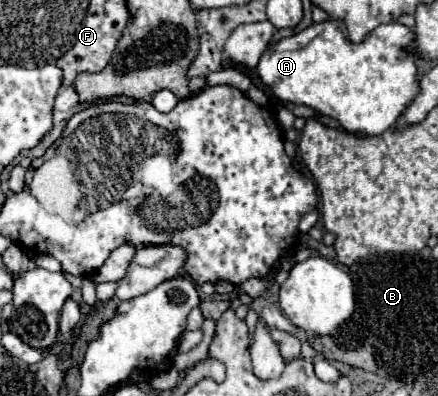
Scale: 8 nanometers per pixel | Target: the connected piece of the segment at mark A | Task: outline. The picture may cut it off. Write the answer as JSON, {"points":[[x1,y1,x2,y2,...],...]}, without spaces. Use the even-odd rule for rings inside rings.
{"points":[[324,21,314,23,298,35,286,37,276,45,270,45,270,53,262,55,258,63,258,75,268,87,276,87,276,97,282,101,290,101,294,105,306,105,314,111,334,117,346,131,358,131,366,135,380,135,388,131,396,119,410,107,414,97,420,91,420,75,414,51,410,51,410,43,414,43,416,35,402,23,380,25,372,31,368,39,354,45,348,39,346,27,342,21]]}

